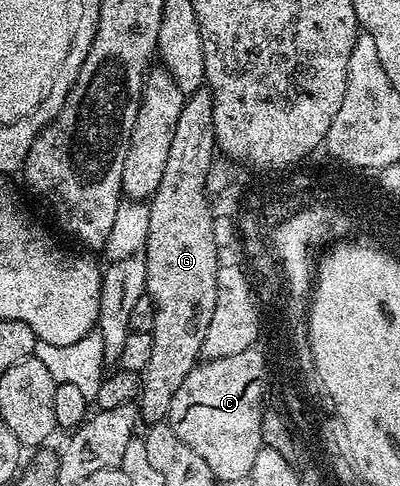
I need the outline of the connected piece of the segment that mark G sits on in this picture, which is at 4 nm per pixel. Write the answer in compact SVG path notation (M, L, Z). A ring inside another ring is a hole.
M201 89L187 96L182 105L182 113L178 113L178 125L174 125L174 141L170 141L170 157L166 157L166 169L162 169L162 181L158 184L158 189L152 194L149 202L149 235L142 250L142 256L146 263L146 294L154 301L156 312L154 313L154 325L152 326L152 340L154 350L150 353L150 361L146 364L146 369L140 377L140 398L138 400L138 415L141 420L145 419L145 424L162 423L167 420L170 413L170 401L174 401L174 393L178 393L178 385L186 381L186 377L194 370L198 360L201 358L200 350L202 341L206 341L206 329L210 329L210 316L214 314L214 301L218 297L218 281L216 274L222 265L219 259L218 248L214 239L214 208L206 205L206 172L208 172L208 160L212 149L212 122L211 111L213 102L211 93L207 89Z

